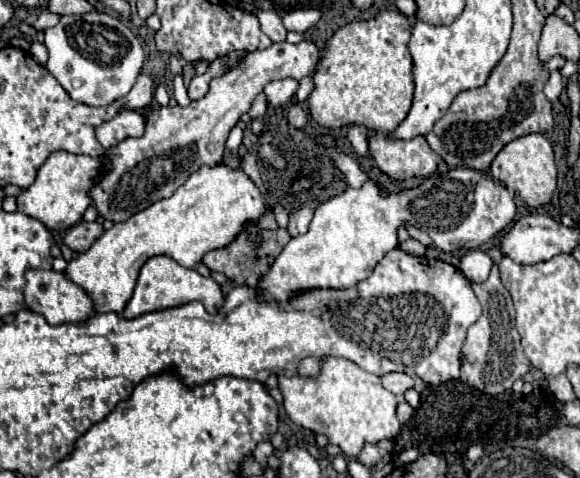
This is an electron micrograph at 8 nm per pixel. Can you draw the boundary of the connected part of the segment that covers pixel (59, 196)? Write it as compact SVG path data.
M56 151L50 153L48 161L38 169L38 177L34 185L30 185L22 195L16 197L18 211L42 221L48 229L68 229L76 225L84 211L92 205L92 197L88 195L90 189L96 185L96 179L104 171L104 157L88 157L88 155L74 155Z

